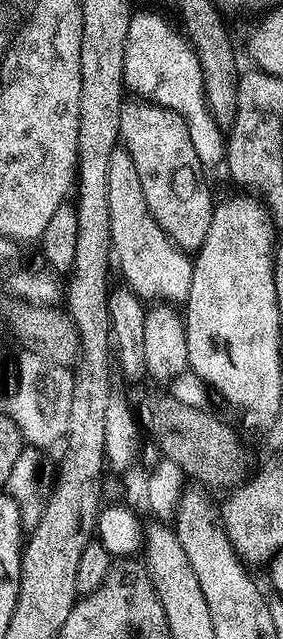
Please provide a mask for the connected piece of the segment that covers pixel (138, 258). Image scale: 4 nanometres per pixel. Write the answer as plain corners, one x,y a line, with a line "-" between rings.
121,148
114,150
112,160
108,160
108,220
112,254
131,292
150,304
185,303
192,288
191,255
175,246
164,228
156,224
152,212
148,212
148,200
144,200
144,184
140,184
136,163

